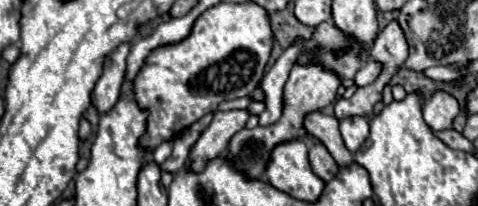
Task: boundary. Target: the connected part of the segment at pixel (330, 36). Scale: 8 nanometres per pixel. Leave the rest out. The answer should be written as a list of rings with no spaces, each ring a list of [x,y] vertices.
[[[324,21],[314,29],[312,39],[306,43],[296,63],[320,65],[344,81],[354,79],[356,71],[362,67],[364,53],[364,45],[360,41],[340,31],[334,23]]]

